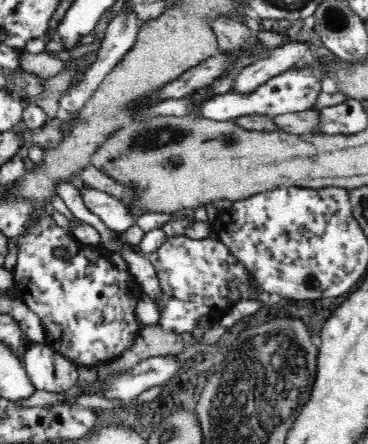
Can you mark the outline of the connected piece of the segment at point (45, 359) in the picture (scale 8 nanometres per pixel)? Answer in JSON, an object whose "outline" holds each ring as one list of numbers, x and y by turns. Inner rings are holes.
{"outline":[[29,342,22,361,34,390,64,392,78,380,75,364,44,343]]}

